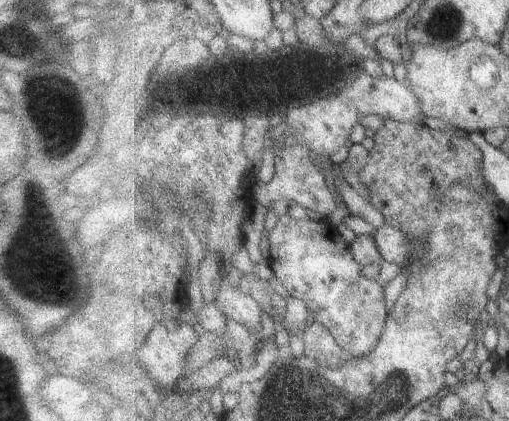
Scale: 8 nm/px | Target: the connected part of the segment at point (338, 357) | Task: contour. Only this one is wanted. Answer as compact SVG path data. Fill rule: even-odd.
M321 323L308 324L302 339L305 355L316 358L323 366L337 368L347 362L346 352Z

